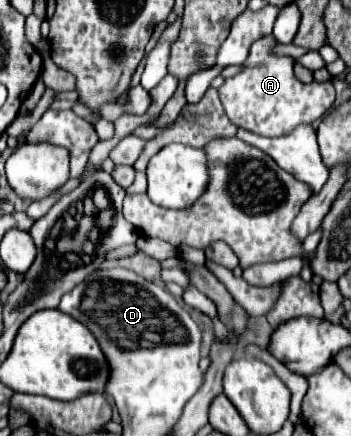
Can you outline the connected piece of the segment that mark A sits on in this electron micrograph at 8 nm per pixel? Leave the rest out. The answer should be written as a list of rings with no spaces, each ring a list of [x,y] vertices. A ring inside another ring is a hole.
[[[271,35],[255,41],[245,61],[245,69],[235,77],[225,79],[225,83],[219,87],[219,95],[223,95],[223,107],[229,119],[247,131],[265,137],[281,137],[291,133],[297,125],[313,123],[315,119],[323,117],[335,101],[331,81],[301,83],[293,75],[295,61],[291,57],[275,57],[269,53],[275,43],[277,41]]]

